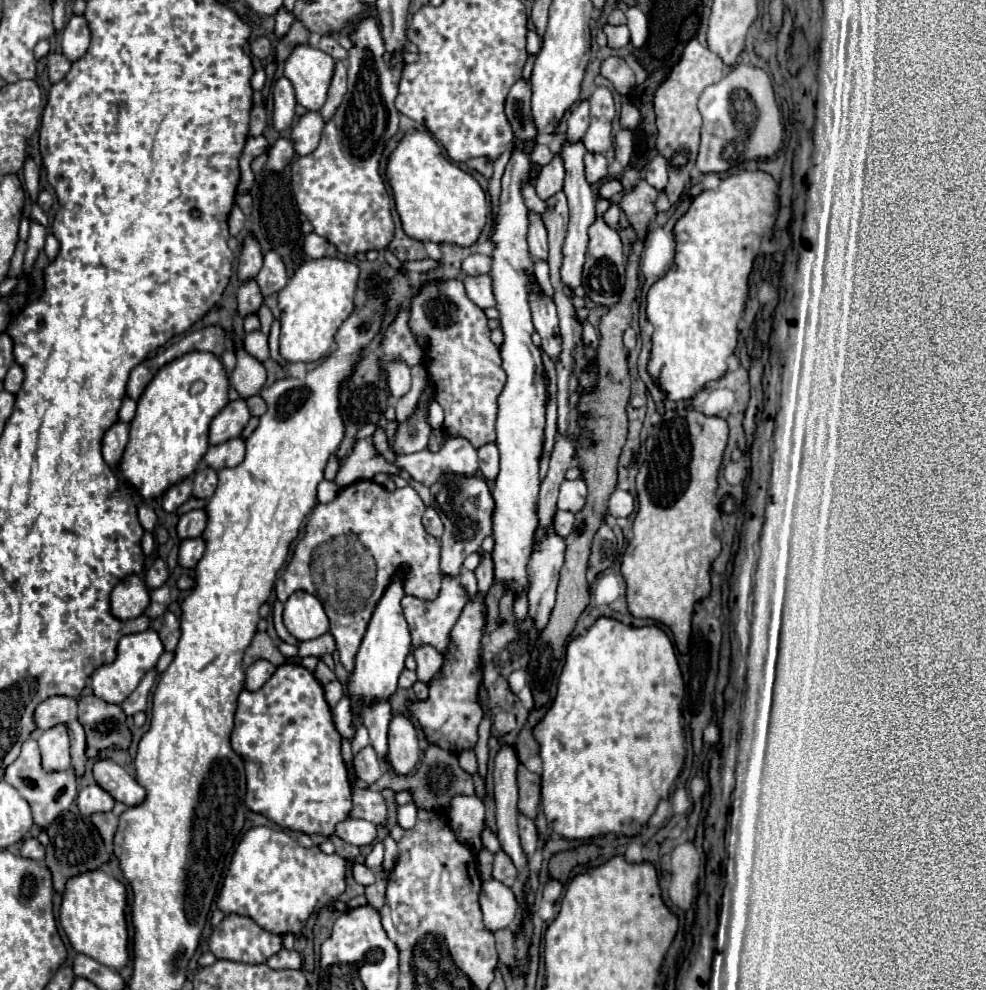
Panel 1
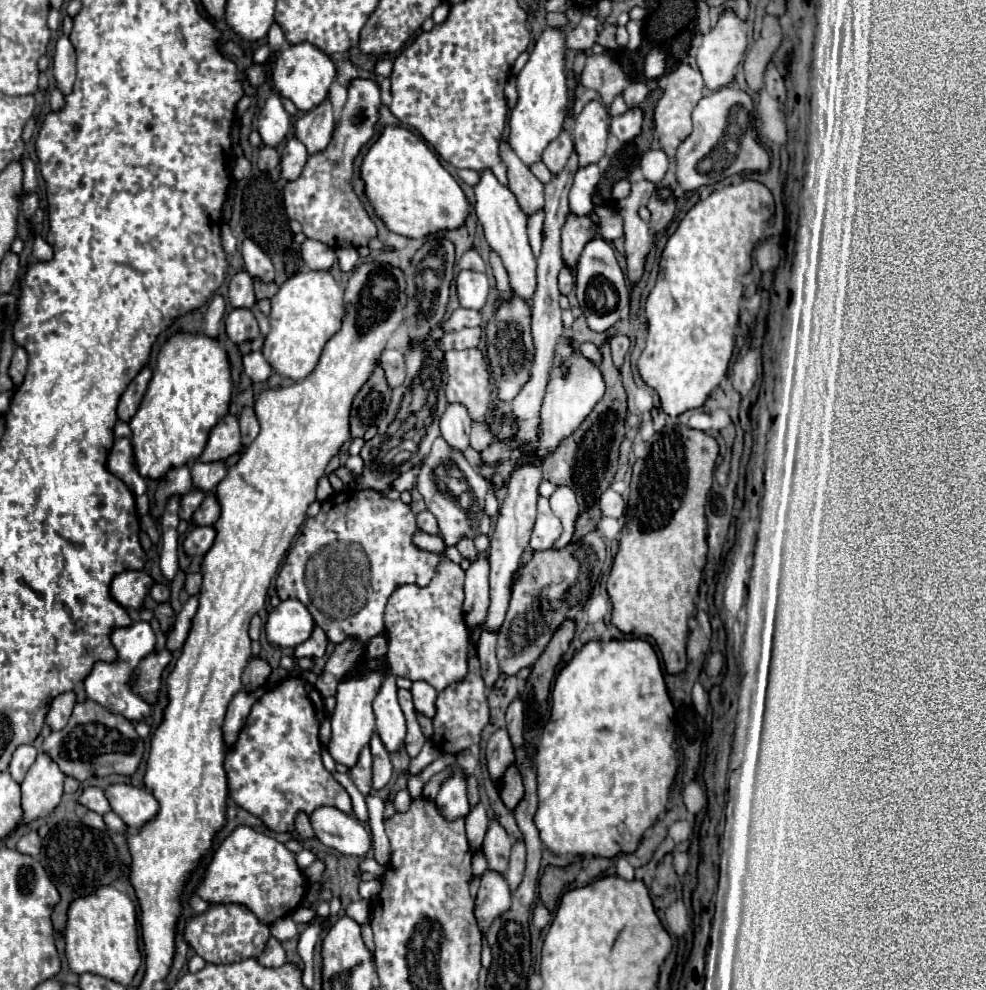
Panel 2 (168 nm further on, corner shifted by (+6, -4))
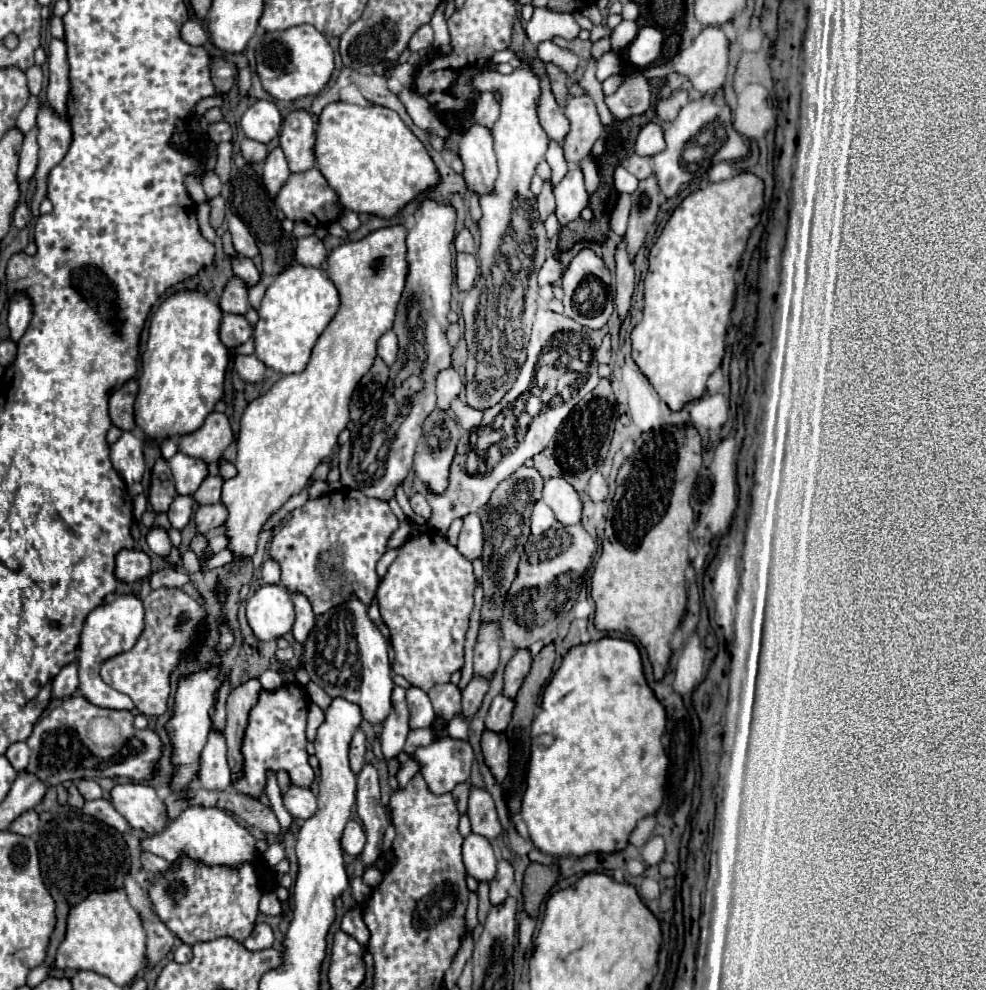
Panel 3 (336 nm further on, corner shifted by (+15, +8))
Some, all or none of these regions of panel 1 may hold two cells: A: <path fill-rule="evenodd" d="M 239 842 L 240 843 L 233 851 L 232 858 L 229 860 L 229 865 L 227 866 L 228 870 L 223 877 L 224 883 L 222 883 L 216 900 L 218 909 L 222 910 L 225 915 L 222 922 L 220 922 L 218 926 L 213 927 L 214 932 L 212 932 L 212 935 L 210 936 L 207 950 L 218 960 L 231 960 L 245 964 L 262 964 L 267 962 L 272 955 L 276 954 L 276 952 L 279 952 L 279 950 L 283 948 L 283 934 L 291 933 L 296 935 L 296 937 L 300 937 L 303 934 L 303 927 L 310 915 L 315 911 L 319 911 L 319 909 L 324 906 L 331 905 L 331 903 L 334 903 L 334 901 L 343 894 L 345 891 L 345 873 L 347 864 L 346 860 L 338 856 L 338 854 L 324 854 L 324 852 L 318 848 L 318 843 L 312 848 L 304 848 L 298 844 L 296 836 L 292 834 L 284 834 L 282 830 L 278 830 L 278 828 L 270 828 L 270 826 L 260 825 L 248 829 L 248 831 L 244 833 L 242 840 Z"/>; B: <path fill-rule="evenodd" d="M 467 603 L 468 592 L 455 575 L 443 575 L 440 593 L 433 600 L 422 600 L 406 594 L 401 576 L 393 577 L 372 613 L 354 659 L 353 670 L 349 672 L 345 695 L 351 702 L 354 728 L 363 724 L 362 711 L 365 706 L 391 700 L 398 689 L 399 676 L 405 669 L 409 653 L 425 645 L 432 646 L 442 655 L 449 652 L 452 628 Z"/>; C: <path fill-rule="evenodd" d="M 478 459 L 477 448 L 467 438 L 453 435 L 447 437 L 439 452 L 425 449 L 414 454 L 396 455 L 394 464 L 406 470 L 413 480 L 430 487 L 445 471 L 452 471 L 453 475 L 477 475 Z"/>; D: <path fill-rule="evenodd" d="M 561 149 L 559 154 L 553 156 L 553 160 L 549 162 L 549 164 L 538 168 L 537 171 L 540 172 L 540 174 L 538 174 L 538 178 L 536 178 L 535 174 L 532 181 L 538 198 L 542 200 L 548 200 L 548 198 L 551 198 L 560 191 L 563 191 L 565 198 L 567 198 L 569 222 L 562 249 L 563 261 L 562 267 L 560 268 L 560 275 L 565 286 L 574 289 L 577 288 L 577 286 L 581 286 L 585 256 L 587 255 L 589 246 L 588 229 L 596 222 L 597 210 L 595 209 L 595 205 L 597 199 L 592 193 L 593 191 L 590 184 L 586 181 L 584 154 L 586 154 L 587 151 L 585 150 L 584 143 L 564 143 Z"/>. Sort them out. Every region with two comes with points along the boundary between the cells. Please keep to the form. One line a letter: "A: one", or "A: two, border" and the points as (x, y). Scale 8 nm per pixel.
A: two, border (225, 915), (233, 912), (247, 915), (267, 931), (281, 935)
B: two, border (406, 594), (401, 598), (400, 604), (410, 637), (410, 652)
C: one
D: two, border (560, 153), (565, 169), (563, 190)

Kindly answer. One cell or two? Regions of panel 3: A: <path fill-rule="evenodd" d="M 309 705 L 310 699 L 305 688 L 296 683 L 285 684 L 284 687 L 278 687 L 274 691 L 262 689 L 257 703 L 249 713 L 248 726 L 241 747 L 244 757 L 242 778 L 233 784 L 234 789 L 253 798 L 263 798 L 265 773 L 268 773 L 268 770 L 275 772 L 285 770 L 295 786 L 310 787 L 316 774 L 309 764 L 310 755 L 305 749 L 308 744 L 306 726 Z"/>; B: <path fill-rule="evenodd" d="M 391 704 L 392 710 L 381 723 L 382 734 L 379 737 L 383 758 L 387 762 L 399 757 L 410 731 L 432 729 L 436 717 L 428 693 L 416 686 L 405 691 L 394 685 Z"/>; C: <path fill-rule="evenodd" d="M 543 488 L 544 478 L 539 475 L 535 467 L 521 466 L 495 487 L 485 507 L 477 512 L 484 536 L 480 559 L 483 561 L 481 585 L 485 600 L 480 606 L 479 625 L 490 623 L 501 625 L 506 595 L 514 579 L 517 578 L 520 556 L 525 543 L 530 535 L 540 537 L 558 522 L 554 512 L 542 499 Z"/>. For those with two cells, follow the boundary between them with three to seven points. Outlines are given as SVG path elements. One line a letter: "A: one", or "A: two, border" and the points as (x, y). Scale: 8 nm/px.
A: one
B: two, border (406, 691), (405, 700), (409, 713), (408, 725), (410, 730)
C: two, border (541, 499), (530, 511), (529, 529), (531, 534)

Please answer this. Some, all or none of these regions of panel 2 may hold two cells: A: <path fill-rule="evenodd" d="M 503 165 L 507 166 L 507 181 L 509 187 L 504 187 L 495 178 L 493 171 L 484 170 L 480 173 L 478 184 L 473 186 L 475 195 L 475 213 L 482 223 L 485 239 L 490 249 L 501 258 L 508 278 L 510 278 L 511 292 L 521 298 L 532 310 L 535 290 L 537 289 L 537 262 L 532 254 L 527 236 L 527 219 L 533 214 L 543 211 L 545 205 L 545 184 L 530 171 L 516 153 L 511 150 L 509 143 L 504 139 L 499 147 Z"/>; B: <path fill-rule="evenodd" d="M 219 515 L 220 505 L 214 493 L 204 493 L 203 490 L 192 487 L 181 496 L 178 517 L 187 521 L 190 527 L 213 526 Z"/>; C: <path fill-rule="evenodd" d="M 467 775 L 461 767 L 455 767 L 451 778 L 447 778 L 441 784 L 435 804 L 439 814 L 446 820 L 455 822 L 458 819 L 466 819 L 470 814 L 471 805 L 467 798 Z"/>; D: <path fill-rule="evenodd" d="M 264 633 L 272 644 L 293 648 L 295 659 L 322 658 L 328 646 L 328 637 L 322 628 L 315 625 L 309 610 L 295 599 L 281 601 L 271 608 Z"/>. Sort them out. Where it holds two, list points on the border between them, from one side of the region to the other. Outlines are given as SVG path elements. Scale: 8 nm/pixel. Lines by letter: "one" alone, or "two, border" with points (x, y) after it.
A: two, border (509, 187), (519, 209), (527, 218)
B: two, border (208, 493), (192, 513), (188, 522)
C: one
D: two, border (315, 625), (309, 636), (294, 649)

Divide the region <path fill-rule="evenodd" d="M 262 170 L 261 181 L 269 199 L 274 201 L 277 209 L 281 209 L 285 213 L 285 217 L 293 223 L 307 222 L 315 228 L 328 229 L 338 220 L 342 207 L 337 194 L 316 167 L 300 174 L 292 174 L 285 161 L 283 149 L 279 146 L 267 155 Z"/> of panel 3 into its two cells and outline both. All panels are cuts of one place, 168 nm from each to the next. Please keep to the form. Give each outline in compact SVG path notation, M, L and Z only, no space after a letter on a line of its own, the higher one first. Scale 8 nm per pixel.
M280 146L275 147L275 149L267 155L262 170L262 184L266 189L269 199L274 201L278 196L278 191L286 184L286 179L288 179L291 174L289 165L285 161L283 149Z
M314 167L300 174L290 174L286 179L286 184L278 191L278 196L274 200L277 209L284 212L285 217L295 222L307 222L315 228L328 229L335 223L341 214L342 207L335 191L327 184L324 176Z

